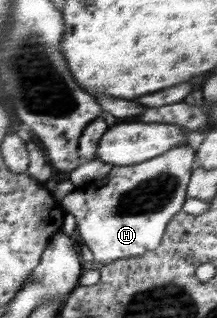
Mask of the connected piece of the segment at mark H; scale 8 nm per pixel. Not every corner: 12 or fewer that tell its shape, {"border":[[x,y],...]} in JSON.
{"border":[[184,144],[60,204],[94,263],[159,247],[196,166]]}

